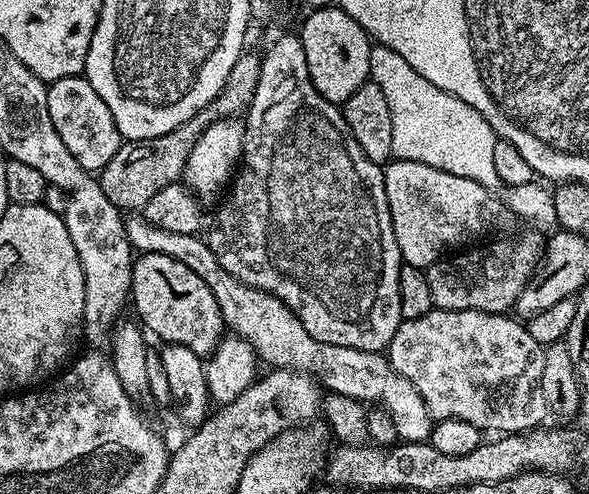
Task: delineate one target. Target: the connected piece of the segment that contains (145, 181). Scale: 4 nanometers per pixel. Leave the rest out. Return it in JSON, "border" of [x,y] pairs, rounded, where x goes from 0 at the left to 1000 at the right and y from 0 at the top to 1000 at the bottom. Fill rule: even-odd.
{"border":[[[426,101],[409,105],[404,126],[397,126],[397,142],[390,142],[390,158],[384,158],[384,174],[377,174],[372,190],[336,231],[329,231],[329,239],[289,263],[289,271],[205,289],[194,320],[187,320],[187,328],[180,328],[180,336],[166,350],[173,393],[180,393],[180,401],[187,401],[187,409],[194,409],[194,417],[212,431],[243,425],[248,409],[255,409],[255,401],[261,401],[268,385],[301,370],[311,358],[323,304],[329,304],[329,287],[336,287],[336,279],[358,251],[365,251],[368,243],[406,237],[419,221],[428,194],[438,182],[440,148],[441,113]]]}

